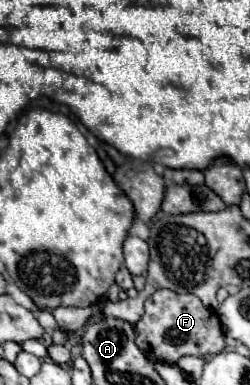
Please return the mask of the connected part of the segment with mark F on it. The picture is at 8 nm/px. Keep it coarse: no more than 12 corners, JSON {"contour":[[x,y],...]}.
{"contour":[[156,289],[134,325],[154,361],[226,349],[196,295]]}

